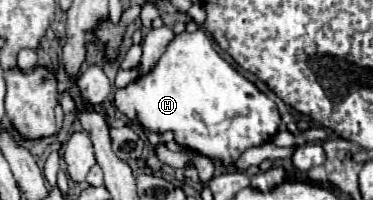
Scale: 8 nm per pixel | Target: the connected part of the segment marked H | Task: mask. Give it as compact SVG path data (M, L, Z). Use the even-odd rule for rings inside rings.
M198 29L194 33L180 33L176 35L170 45L166 47L164 55L156 63L156 67L148 73L138 77L134 83L130 83L126 89L116 91L114 105L130 119L144 125L148 131L154 131L158 135L172 131L176 143L192 149L194 153L200 153L208 159L220 159L222 165L232 165L246 149L258 147L262 143L268 143L278 127L280 127L280 115L276 109L276 103L260 93L254 83L244 79L236 69L232 69L212 47L212 39L204 29Z

